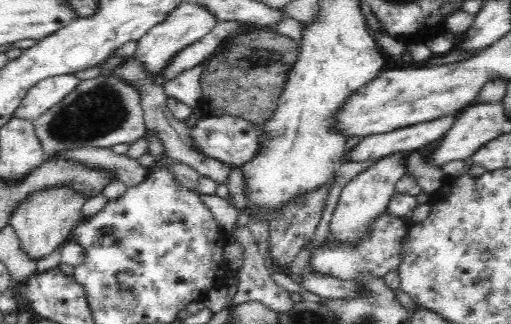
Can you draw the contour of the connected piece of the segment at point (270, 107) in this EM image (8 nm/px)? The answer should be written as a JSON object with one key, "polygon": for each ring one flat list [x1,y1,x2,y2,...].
{"polygon":[[255,27,229,37,201,72,202,95,198,108,206,118,230,115,245,119,256,127,263,125,277,108,299,48,300,44,295,40,273,29]]}

